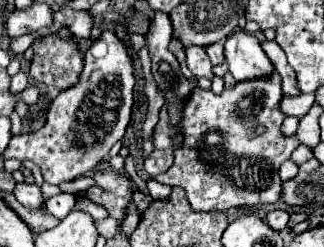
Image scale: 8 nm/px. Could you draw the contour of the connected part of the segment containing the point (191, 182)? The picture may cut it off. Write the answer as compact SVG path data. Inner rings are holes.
M272 71L270 77L240 81L230 89L224 89L220 95L214 95L210 89L196 87L192 95L182 103L178 125L170 123L170 115L166 107L160 111L160 119L154 127L154 149L166 151L172 149L174 165L156 181L182 187L194 211L226 211L230 207L252 207L264 203L276 203L282 197L282 179L278 175L280 165L290 159L292 151L298 149L300 141L296 135L286 137L282 133L282 123L286 115L280 111L282 101L282 77L278 71ZM176 133L182 133L182 143L176 145ZM226 169L232 169L232 175L226 175Z

